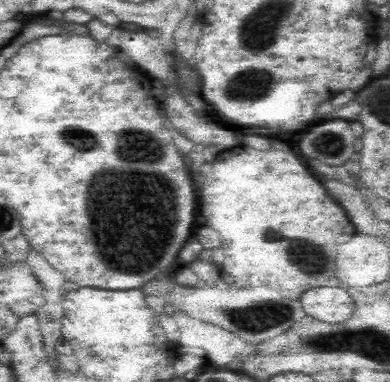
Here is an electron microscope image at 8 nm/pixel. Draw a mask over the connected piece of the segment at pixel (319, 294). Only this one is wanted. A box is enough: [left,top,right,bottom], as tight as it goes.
[299,287,355,323]

